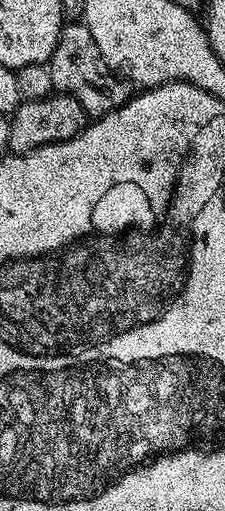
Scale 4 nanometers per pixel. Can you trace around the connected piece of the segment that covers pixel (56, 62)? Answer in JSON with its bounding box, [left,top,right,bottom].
[48,23,132,119]

